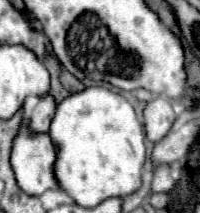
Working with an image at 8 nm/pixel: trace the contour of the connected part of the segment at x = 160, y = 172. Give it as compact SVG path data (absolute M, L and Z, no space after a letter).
M159 164L153 170L153 192L169 192L175 186L175 182L171 180L171 168L169 164Z

